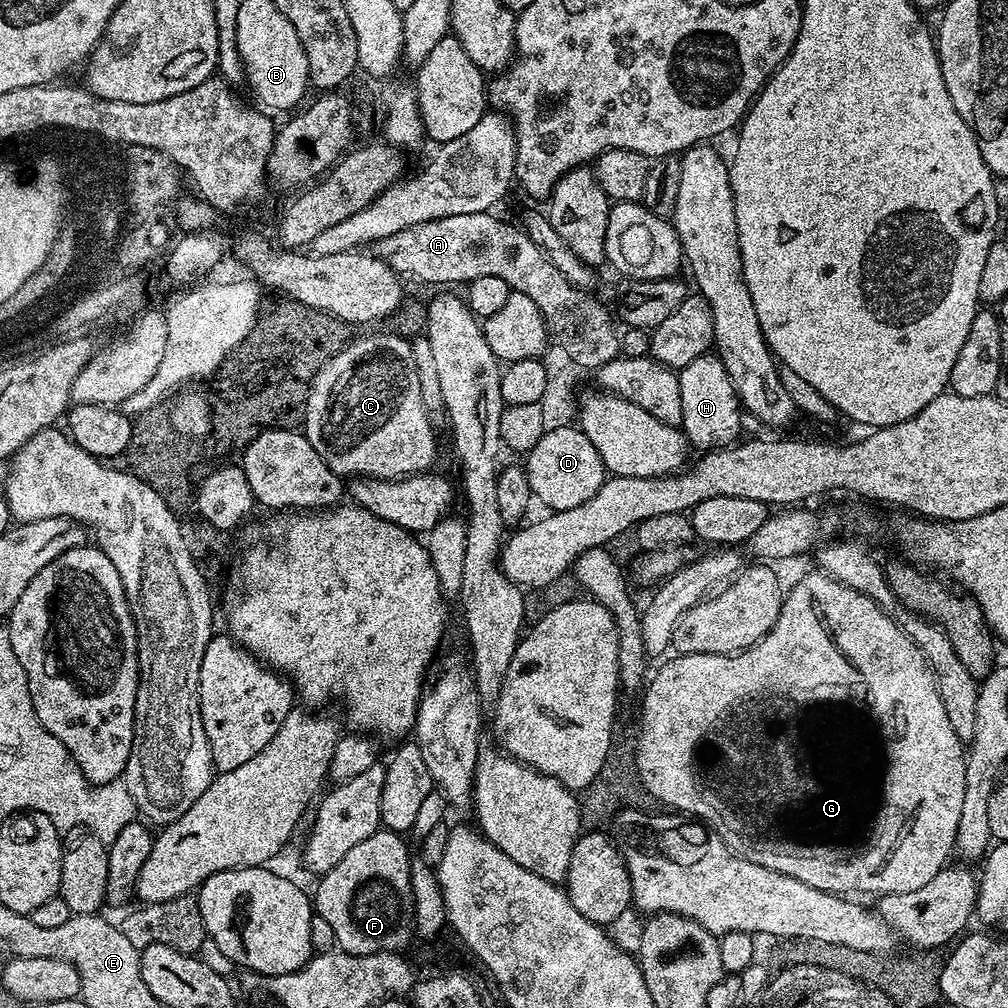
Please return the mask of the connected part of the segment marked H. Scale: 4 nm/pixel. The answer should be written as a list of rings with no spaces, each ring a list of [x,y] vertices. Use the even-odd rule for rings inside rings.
[[[709,354],[694,358],[694,362],[679,369],[678,375],[682,386],[682,431],[688,437],[689,445],[693,449],[715,450],[737,443],[742,405],[720,357]]]

